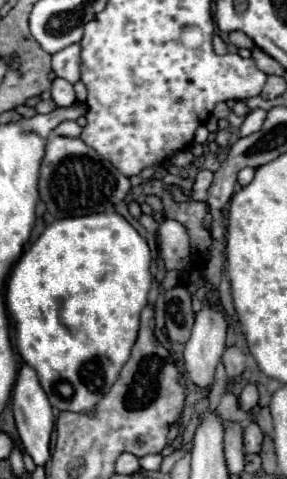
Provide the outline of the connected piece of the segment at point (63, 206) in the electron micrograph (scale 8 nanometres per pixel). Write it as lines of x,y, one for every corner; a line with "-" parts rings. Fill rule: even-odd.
50,136
46,144
46,154
40,168
40,198
46,202
48,212
54,218
84,216
96,212
112,212
118,202
130,190
130,180
120,174
108,160
100,158
90,146
80,138

